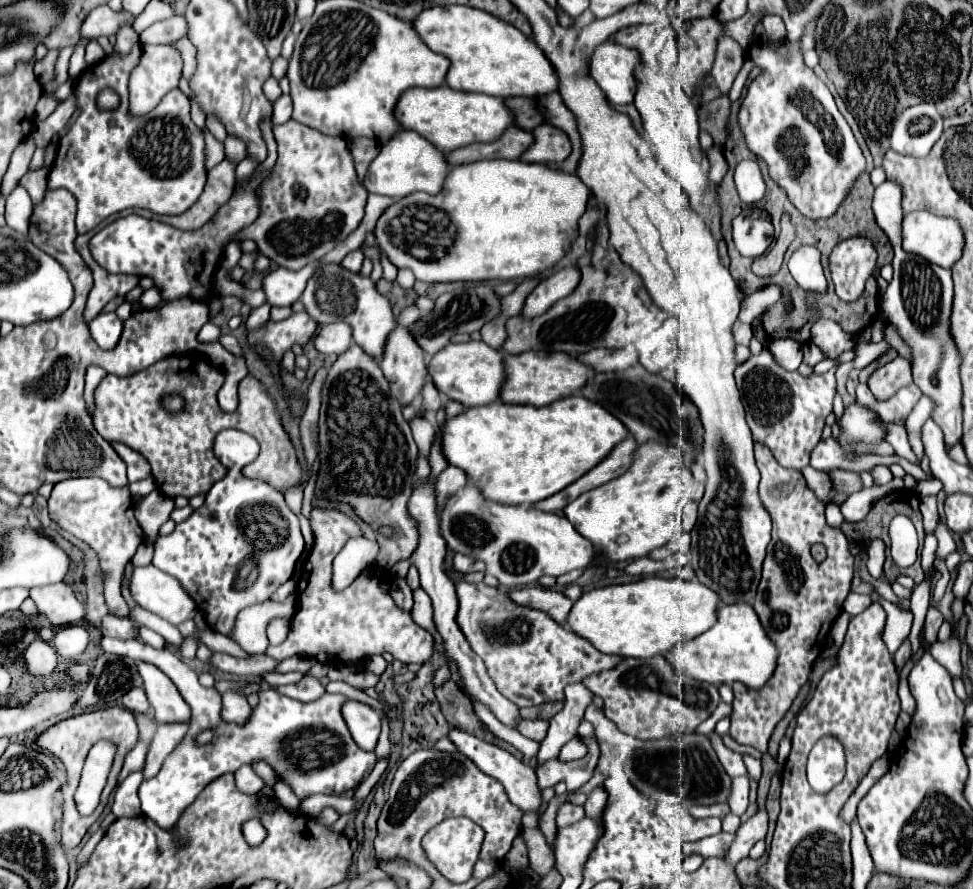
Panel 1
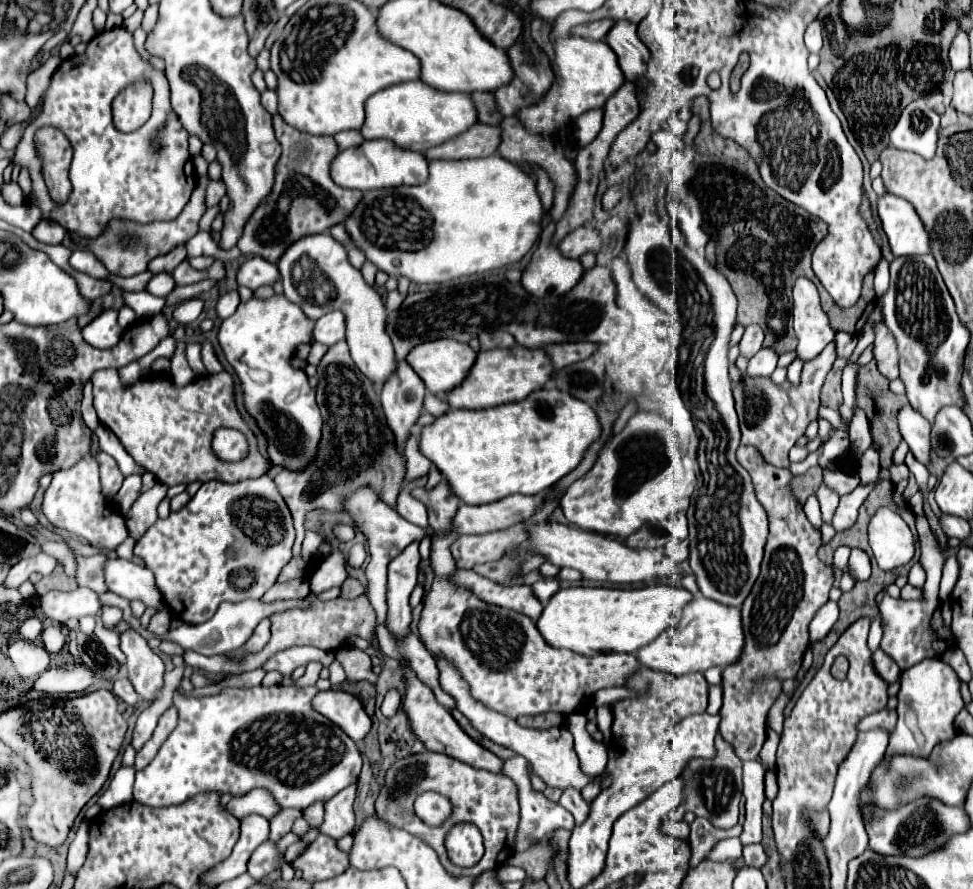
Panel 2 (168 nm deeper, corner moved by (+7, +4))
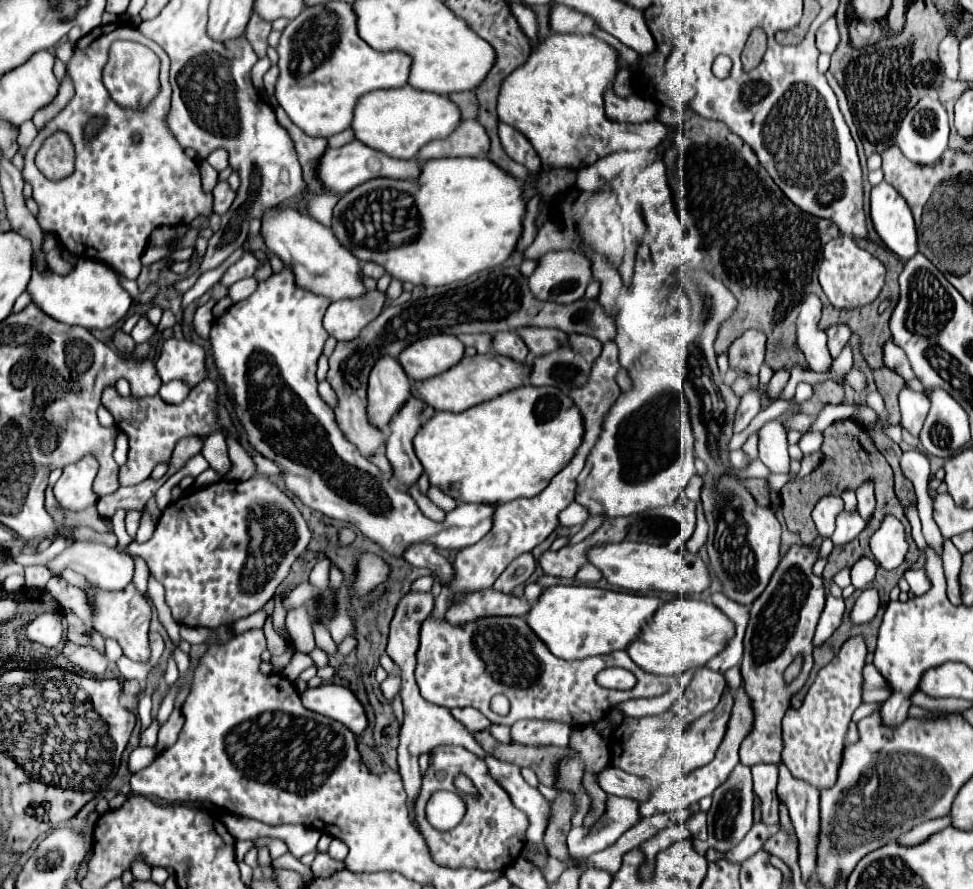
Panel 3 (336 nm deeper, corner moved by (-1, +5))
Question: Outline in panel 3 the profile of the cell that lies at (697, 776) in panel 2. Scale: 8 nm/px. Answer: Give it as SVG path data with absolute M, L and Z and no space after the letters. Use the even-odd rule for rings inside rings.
M737 763L733 773L727 777L727 781L721 783L713 791L711 797L713 797L713 805L707 811L707 825L709 825L707 843L709 843L709 847L725 853L725 851L733 849L753 825L753 781L751 781L751 769L747 765Z

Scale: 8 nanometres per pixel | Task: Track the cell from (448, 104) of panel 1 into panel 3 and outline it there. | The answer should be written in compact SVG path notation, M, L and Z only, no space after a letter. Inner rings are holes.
M405 85L399 89L371 91L361 97L351 127L355 131L355 137L365 145L395 159L411 159L429 141L449 137L453 129L457 129L459 121L461 111L449 97Z

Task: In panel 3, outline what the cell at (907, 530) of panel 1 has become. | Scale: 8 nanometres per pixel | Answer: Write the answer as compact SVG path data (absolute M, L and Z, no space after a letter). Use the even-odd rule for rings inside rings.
M885 515L881 527L871 537L871 553L883 569L897 569L909 551L905 527L895 515Z

